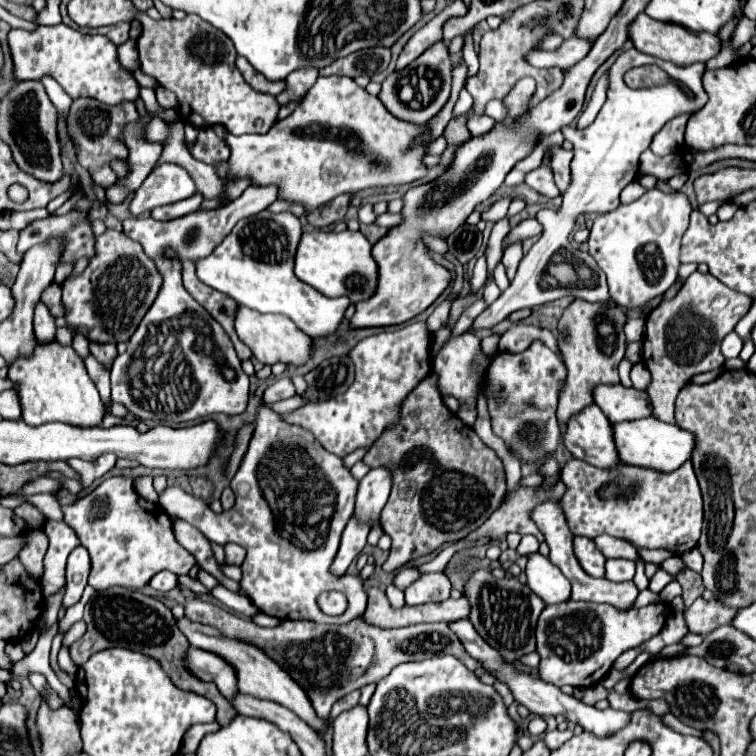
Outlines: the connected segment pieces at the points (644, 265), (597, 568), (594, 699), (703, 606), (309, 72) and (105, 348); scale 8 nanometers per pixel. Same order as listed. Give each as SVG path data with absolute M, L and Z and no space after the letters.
M659 188L647 190L631 204L619 204L613 212L601 214L589 234L589 254L607 276L609 292L617 304L625 308L645 306L647 300L665 294L679 268L679 244L691 214L689 196L681 190L661 192Z
M577 536L573 540L573 548L579 564L587 574L591 574L593 578L605 578L605 556L597 550L593 540Z
M601 684L591 685L585 689L582 701L587 705L594 706L597 702L607 698L609 690Z
M697 598L687 608L685 622L687 622L689 632L705 636L705 634L713 632L715 628L719 628L723 624L729 624L733 620L733 616L735 616L735 610L719 604L717 600L705 602L703 598Z
M299 68L297 72L291 72L287 76L287 90L277 96L279 104L285 104L289 100L295 100L295 98L305 96L307 90L315 84L317 76L319 76L317 74L317 68Z
M90 341L89 349L97 361L103 364L111 364L118 356L116 344L97 344Z

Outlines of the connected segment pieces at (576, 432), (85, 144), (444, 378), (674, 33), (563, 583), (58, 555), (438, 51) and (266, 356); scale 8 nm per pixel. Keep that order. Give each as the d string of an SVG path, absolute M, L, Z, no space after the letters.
M587 406L569 420L565 446L575 458L603 470L613 468L613 464L621 464L613 444L613 426L597 406Z
M89 98L73 100L69 114L67 114L67 134L69 134L71 142L77 146L79 164L85 170L89 170L89 174L93 176L93 180L99 186L109 188L115 184L117 176L107 164L113 158L129 156L125 144L121 144L121 140L117 140L117 136L121 136L121 128L125 128L125 124L131 124L133 120L137 120L137 116L139 116L137 106L135 106L135 102L129 102L129 100L123 100L121 104L113 104L113 108L109 108L109 104L97 104L97 100L89 100Z
M463 332L459 336L451 334L445 344L441 346L439 354L435 356L433 368L439 376L439 390L441 394L451 394L459 400L459 410L455 412L457 418L463 424L473 426L475 418L477 418L477 388L479 388L479 376L483 372L483 368L489 364L489 356L483 352L481 348L481 340L471 334L471 332Z
M645 14L637 16L637 20L631 24L629 38L633 40L637 50L641 50L649 56L661 58L661 60L669 60L677 66L691 66L695 62L707 62L707 60L715 58L723 48L721 40L717 40L715 34L689 32L687 28L681 28L677 24L661 24L659 20L653 20L651 16L645 16Z
M533 552L527 556L527 586L545 602L545 604L557 604L569 600L571 594L571 584L569 580L553 566L553 562L539 554Z
M47 520L45 532L47 532L49 546L43 560L41 590L43 596L51 596L65 584L67 558L69 552L79 544L79 538L64 521Z
M441 40L439 44L427 48L427 52L423 52L415 62L411 62L401 72L389 74L381 84L379 100L395 118L411 124L423 124L429 118L433 118L447 102L451 92L451 76L453 76L453 62L447 44Z
M239 306L235 316L235 330L261 364L283 362L291 366L303 366L313 356L313 338L305 336L305 332L301 332L289 318L281 314L259 314L255 310Z

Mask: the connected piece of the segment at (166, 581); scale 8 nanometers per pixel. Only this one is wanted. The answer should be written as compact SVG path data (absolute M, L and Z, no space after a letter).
M163 570L163 572L159 572L159 574L155 574L151 578L149 586L155 588L155 590L159 590L159 592L169 592L171 588L177 586L177 576L173 572L169 572L169 570Z

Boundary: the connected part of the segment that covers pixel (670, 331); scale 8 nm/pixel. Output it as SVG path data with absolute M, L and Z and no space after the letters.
M693 272L675 298L661 302L647 316L647 334L643 340L643 362L653 380L647 388L653 404L653 416L675 424L677 392L685 388L693 376L721 368L725 358L719 350L721 338L749 312L753 298L737 294L721 284L715 276Z

